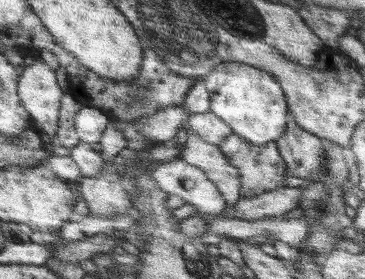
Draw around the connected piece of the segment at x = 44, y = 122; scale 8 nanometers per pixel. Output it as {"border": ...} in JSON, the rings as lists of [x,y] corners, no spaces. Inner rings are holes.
{"border":[[[43,62],[25,66],[18,84],[23,108],[39,130],[54,138],[59,124],[59,110],[64,92],[57,83],[55,71]]]}

